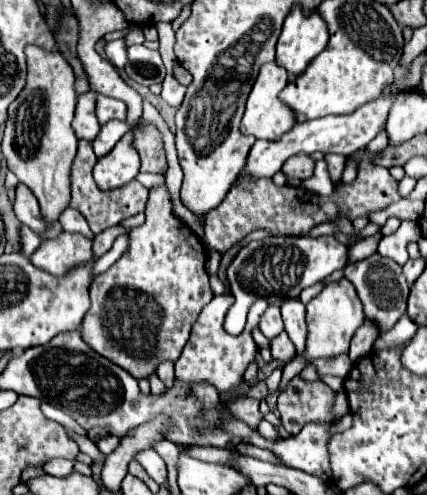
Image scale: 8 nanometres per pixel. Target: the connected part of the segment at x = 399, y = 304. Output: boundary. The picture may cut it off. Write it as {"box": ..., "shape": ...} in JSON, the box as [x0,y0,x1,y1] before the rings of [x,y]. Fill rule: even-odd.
{"box":[343,254,409,332],"shape":[[[373,254],[359,262],[347,262],[343,272],[345,272],[345,278],[357,288],[357,294],[365,308],[365,316],[371,318],[381,328],[381,332],[389,330],[405,314],[409,284],[403,278],[401,266],[397,262],[393,262],[391,258],[383,258],[381,254]]]}

